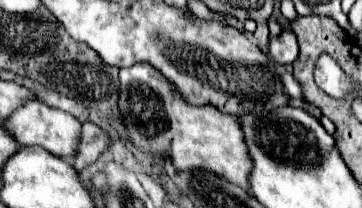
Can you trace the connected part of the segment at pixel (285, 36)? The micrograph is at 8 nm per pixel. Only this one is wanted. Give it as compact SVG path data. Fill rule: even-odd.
M281 32L269 40L269 54L279 64L293 64L299 56L299 44L293 32Z

